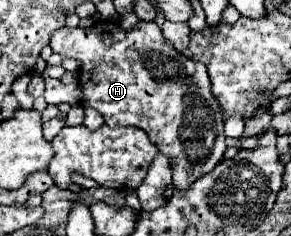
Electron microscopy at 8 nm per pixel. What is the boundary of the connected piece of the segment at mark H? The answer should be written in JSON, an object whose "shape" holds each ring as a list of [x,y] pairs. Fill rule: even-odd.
{"shape":[[[97,21],[91,29],[79,29],[79,27],[69,29],[69,27],[61,27],[61,29],[57,29],[57,31],[51,35],[51,43],[49,43],[49,45],[51,45],[51,49],[53,49],[55,53],[59,53],[61,57],[73,57],[73,59],[77,59],[77,61],[81,63],[81,69],[79,69],[79,85],[81,85],[81,89],[83,89],[83,101],[81,101],[83,105],[89,105],[89,107],[97,109],[97,111],[105,117],[105,123],[107,123],[109,127],[133,125],[133,127],[139,127],[139,129],[147,131],[151,143],[155,143],[157,149],[159,149],[165,157],[169,157],[169,161],[171,161],[173,187],[175,187],[175,189],[179,189],[179,191],[189,189],[189,185],[191,185],[195,179],[199,179],[201,175],[209,173],[209,171],[223,159],[223,153],[225,153],[225,149],[227,149],[227,141],[225,141],[227,137],[225,137],[225,133],[223,133],[223,113],[221,113],[219,103],[215,101],[215,97],[213,97],[213,93],[211,93],[211,81],[209,81],[207,69],[205,69],[203,63],[193,61],[193,59],[183,57],[181,53],[177,53],[177,51],[161,37],[161,29],[157,27],[157,23],[153,23],[153,21],[141,23],[139,27],[135,27],[135,29],[131,29],[131,31],[123,31],[115,21]]]}

